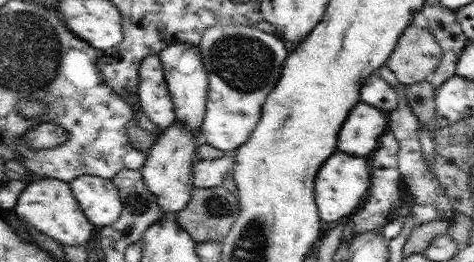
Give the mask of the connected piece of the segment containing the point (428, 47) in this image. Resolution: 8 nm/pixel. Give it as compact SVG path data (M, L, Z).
M413 24L403 31L395 50L388 58L386 66L395 73L403 86L428 81L433 76L439 62L442 60L442 48L428 28L418 28Z

